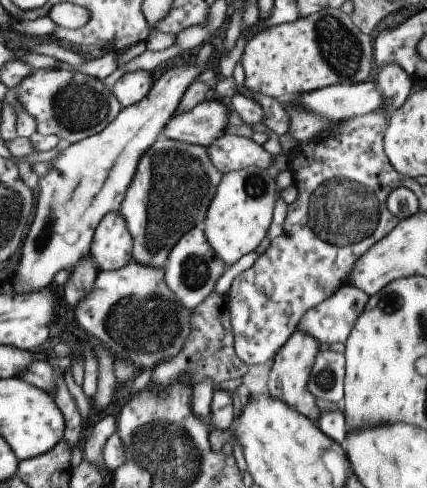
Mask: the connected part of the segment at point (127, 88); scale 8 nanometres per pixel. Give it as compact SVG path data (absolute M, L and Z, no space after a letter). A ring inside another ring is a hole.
M137 69L137 71L125 73L118 81L115 81L111 91L117 97L121 107L126 108L143 101L149 95L153 82L151 72Z

